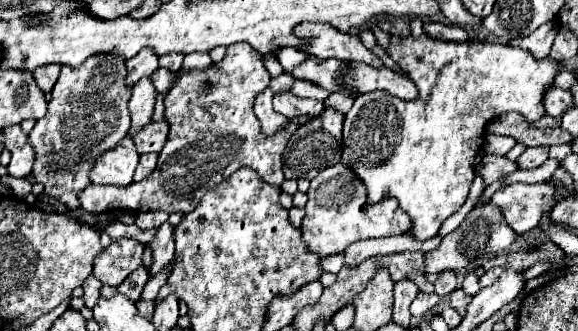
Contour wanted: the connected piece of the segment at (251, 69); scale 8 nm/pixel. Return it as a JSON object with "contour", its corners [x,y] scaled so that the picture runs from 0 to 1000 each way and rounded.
{"contour":[[[405,133],[391,145],[384,187],[367,193],[349,218],[304,218],[308,242],[301,266],[284,290],[284,363],[294,381],[291,423],[273,465],[270,514],[246,550],[225,562],[166,562],[156,556],[135,586],[138,622],[149,640],[187,634],[280,634],[280,640],[332,640],[349,592],[398,538],[415,508],[436,508],[450,538],[471,562],[491,550],[488,459],[519,375],[543,363],[547,350],[516,350],[474,411],[450,399],[450,369],[436,332],[436,308],[446,278],[467,254],[467,224],[453,193],[453,169],[426,133]]]}

